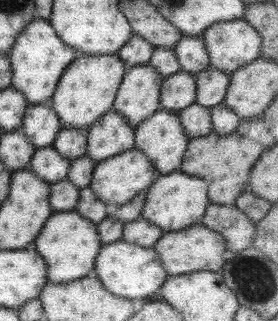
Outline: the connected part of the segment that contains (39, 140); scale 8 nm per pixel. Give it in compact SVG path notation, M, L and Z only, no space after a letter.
M49 103L28 105L25 109L21 130L23 136L37 149L51 146L62 129L57 113Z

